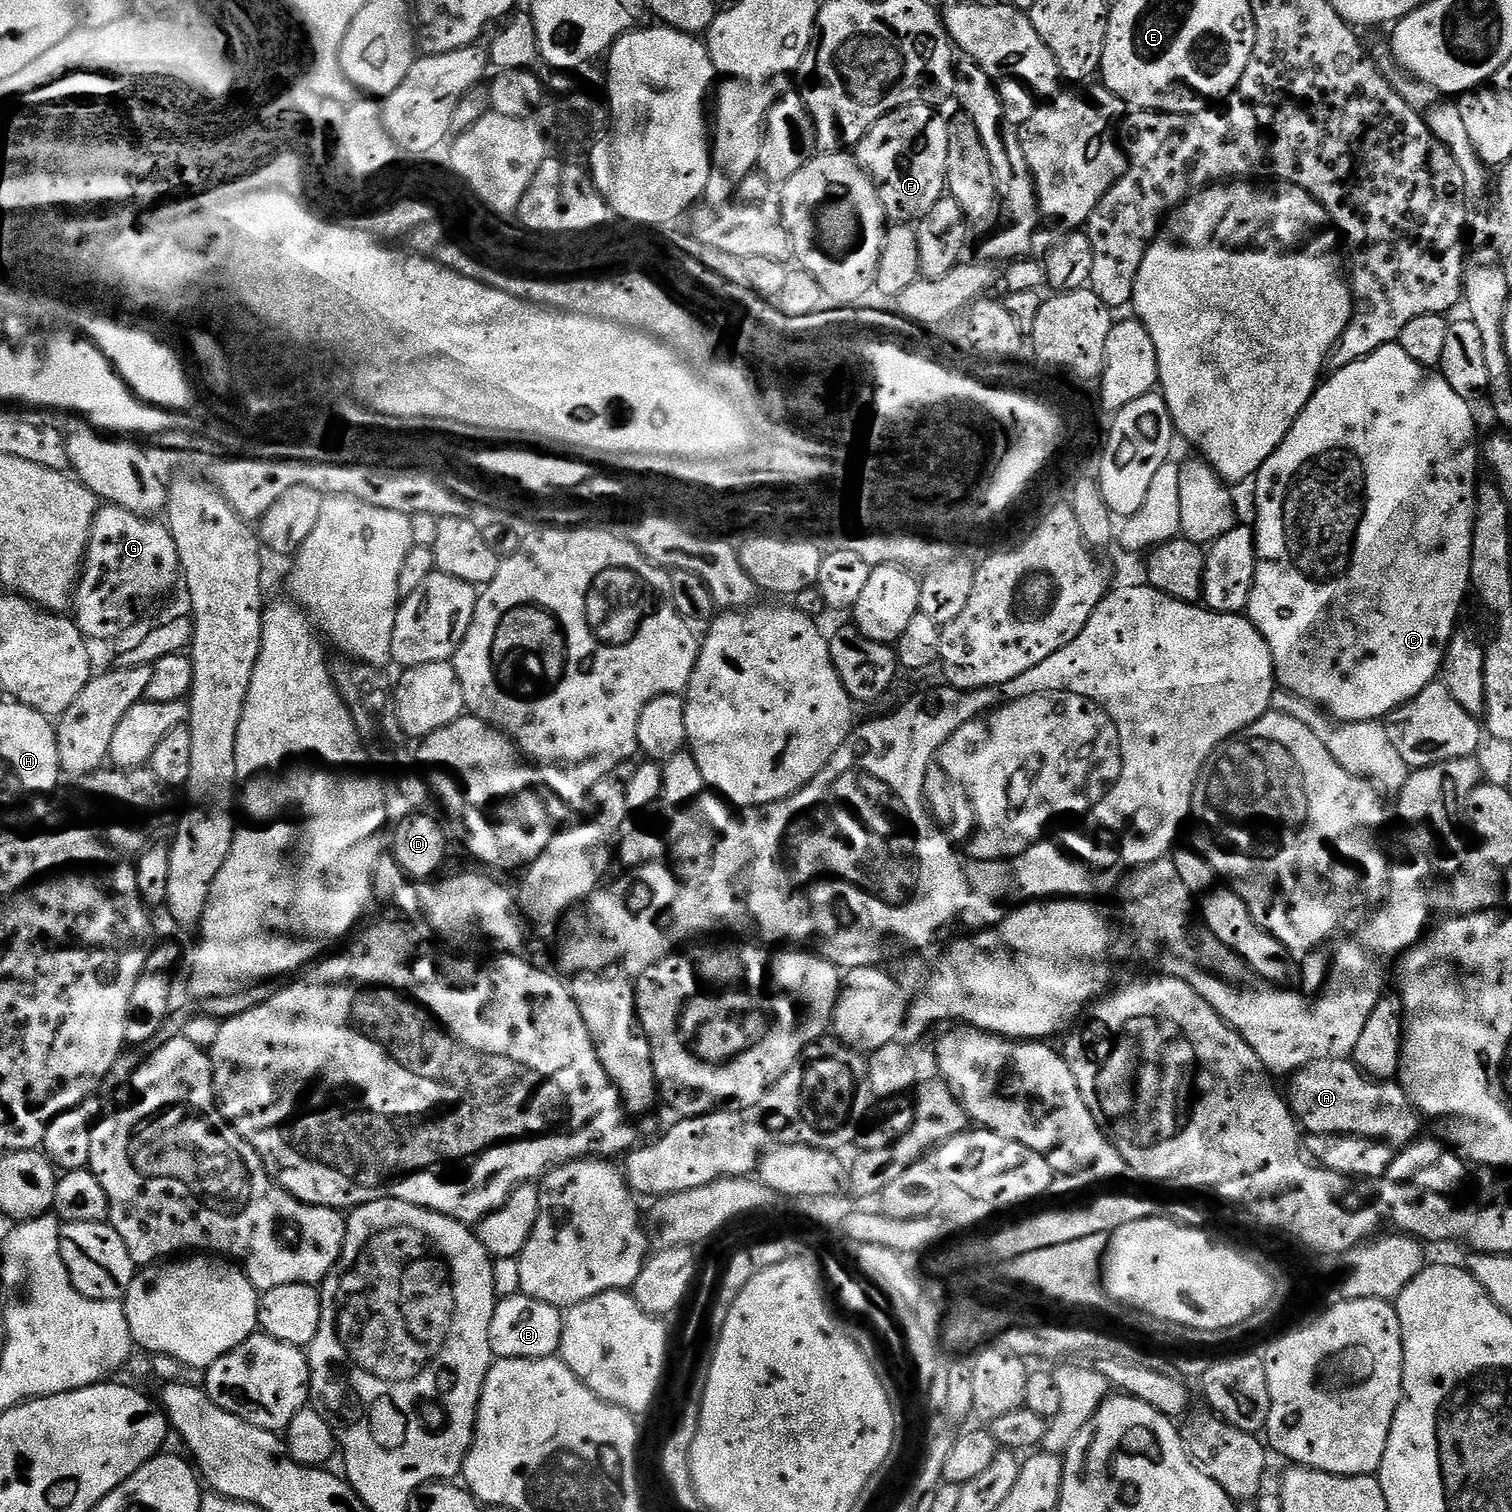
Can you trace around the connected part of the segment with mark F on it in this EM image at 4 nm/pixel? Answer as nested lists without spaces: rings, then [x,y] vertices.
[[[911,104],[895,108],[886,114],[854,149],[854,155],[864,173],[872,179],[874,190],[884,207],[884,215],[897,224],[918,222],[946,194],[946,146],[948,145],[948,120],[936,116],[937,109],[927,104]]]

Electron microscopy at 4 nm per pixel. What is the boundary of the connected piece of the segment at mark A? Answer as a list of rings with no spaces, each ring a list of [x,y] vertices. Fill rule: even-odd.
[[[1351,1059],[1310,1062],[1291,1073],[1288,1082],[1288,1106],[1305,1133],[1313,1136],[1368,1136],[1393,1146],[1411,1144],[1421,1135],[1422,1117],[1399,1083],[1371,1080]]]

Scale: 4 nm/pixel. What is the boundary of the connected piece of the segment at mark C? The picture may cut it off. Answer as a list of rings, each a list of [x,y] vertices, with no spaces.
[[[1400,343],[1387,344],[1374,350],[1374,354],[1370,354],[1358,362],[1350,362],[1350,366],[1332,372],[1317,388],[1316,393],[1310,398],[1310,402],[1306,402],[1306,406],[1302,410],[1302,414],[1298,414],[1294,426],[1290,426],[1290,434],[1286,434],[1286,438],[1280,443],[1278,450],[1274,450],[1274,454],[1270,454],[1270,458],[1266,458],[1266,462],[1254,477],[1254,485],[1256,484],[1256,524],[1254,523],[1256,569],[1246,609],[1247,618],[1256,627],[1258,634],[1262,634],[1262,638],[1266,638],[1266,646],[1270,646],[1277,685],[1283,691],[1293,692],[1298,698],[1304,698],[1306,702],[1315,704],[1317,708],[1323,710],[1331,719],[1339,723],[1349,724],[1350,722],[1366,722],[1367,720],[1387,718],[1394,709],[1401,708],[1403,704],[1410,702],[1418,694],[1422,694],[1422,690],[1426,690],[1426,686],[1433,683],[1441,675],[1447,646],[1458,627],[1456,619],[1460,616],[1460,607],[1463,606],[1464,599],[1470,596],[1472,586],[1470,550],[1474,542],[1476,490],[1478,487],[1478,479],[1476,480],[1476,456],[1478,460],[1476,416],[1472,413],[1472,408],[1473,405],[1469,401],[1458,398],[1458,394],[1454,394],[1454,386],[1450,386],[1450,382],[1446,382],[1446,378],[1440,375],[1439,371],[1426,369],[1418,362],[1414,362],[1414,358],[1410,358],[1410,354],[1406,354],[1406,350],[1402,350]]]

